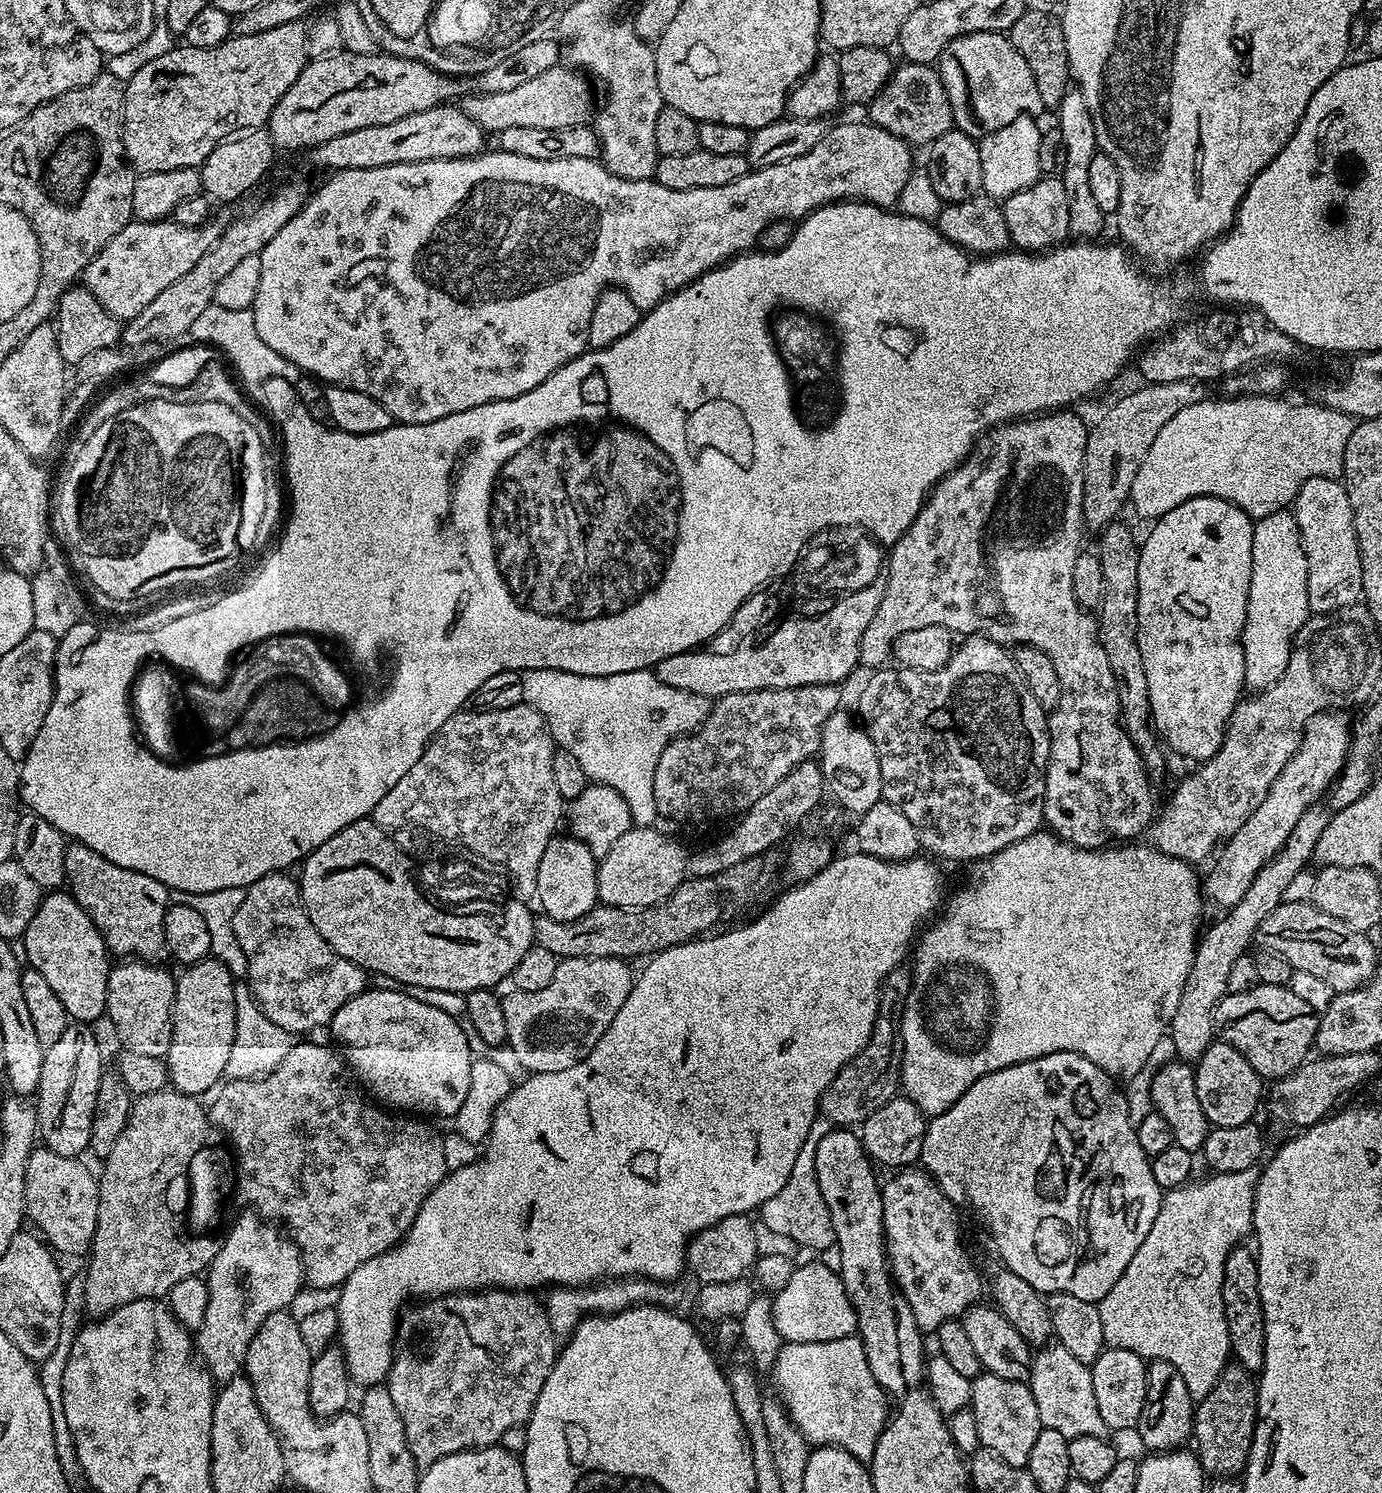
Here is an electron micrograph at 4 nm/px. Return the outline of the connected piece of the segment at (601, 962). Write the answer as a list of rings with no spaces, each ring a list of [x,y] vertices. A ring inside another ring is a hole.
[[[615,956],[614,958],[563,958],[558,970],[554,970],[554,978],[542,990],[533,992],[509,991],[509,996],[503,997],[503,1006],[506,1016],[507,1047],[518,1054],[518,1062],[529,1073],[553,1072],[566,1070],[566,1066],[574,1066],[598,1046],[598,1038],[606,1034],[606,1026],[614,1022],[614,1014],[622,1010],[622,1002],[630,994],[634,983],[634,972],[628,969],[627,959]]]

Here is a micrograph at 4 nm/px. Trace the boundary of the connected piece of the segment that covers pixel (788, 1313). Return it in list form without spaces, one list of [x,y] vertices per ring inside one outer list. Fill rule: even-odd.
[[[804,1264],[801,1266],[801,1268],[799,1265],[799,1267],[793,1270],[793,1272],[790,1274],[790,1282],[788,1285],[786,1285],[781,1292],[775,1293],[775,1295],[771,1297],[771,1301],[774,1326],[777,1328],[777,1332],[781,1339],[789,1344],[797,1344],[798,1342],[834,1342],[834,1338],[846,1338],[847,1336],[853,1335],[853,1333],[857,1331],[856,1311],[850,1302],[850,1298],[846,1294],[843,1282],[840,1281],[839,1271],[837,1271],[833,1265],[832,1268],[828,1264]]]

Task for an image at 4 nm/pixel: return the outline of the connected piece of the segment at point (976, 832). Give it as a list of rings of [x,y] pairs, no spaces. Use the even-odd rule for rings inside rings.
[[[970,636],[959,641],[958,647],[952,656],[942,666],[933,672],[914,672],[911,670],[876,670],[864,684],[860,692],[860,717],[862,725],[869,738],[874,742],[878,750],[878,762],[882,770],[882,799],[890,806],[898,806],[920,839],[921,849],[933,857],[944,860],[968,860],[975,862],[992,856],[998,850],[1026,838],[1030,834],[1041,831],[1044,824],[1044,791],[1046,790],[1046,766],[1050,758],[1050,738],[1048,737],[1048,718],[1046,709],[1038,706],[1038,698],[1030,694],[1026,682],[1016,669],[1016,663],[1012,661],[1009,649],[1003,644],[995,644],[985,636]]]

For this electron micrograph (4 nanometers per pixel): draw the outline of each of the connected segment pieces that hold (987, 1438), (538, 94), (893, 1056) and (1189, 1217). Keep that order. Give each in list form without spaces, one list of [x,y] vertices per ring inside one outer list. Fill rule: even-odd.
[[[981,1371],[972,1381],[970,1411],[974,1414],[974,1422],[978,1422],[981,1449],[992,1452],[1010,1466],[1027,1468],[1030,1450],[1042,1427],[1038,1418],[1038,1402],[1034,1402],[1034,1394],[1027,1383]]]
[[[559,63],[510,90],[497,92],[480,90],[475,94],[465,95],[462,107],[464,113],[474,118],[474,122],[478,122],[478,126],[488,134],[498,134],[514,126],[558,130],[562,126],[588,124],[593,119],[591,87],[593,88],[593,85],[583,71]]]
[[[887,1014],[876,1018],[876,1027],[872,1034],[872,1041],[863,1052],[857,1054],[851,1062],[830,1082],[828,1089],[820,1095],[818,1112],[829,1125],[859,1126],[866,1122],[870,1114],[880,1107],[882,1101],[889,1095],[888,1071],[893,1071],[894,1061],[897,1059],[898,1044],[894,1039],[894,1020]]]
[[[1247,1168],[1241,1172],[1218,1172],[1207,1179],[1208,1212],[1192,1212],[1196,1204],[1188,1204],[1188,1192],[1182,1192],[1179,1188],[1163,1193],[1158,1218],[1154,1218],[1150,1234],[1146,1234],[1146,1242],[1138,1246],[1122,1278],[1110,1286],[1110,1294],[1098,1302],[1105,1345],[1134,1350],[1134,1354],[1138,1354],[1145,1362],[1174,1362],[1196,1402],[1214,1390],[1214,1382],[1218,1382],[1222,1370],[1230,1363],[1232,1343],[1226,1326],[1226,1310],[1222,1306],[1224,1263],[1243,1241],[1240,1239],[1252,1232],[1254,1198],[1260,1174],[1256,1168]]]

